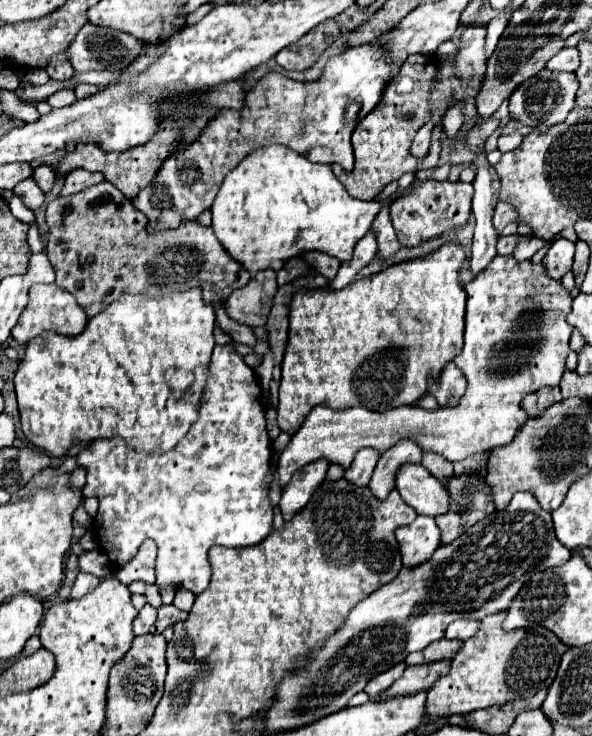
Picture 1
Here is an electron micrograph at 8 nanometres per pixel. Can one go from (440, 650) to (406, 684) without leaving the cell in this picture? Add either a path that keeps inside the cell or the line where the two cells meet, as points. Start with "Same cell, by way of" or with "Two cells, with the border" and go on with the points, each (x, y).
Two cells, with the border (408, 665), (417, 665), (424, 664), (425, 662), (438, 662), (445, 661), (446, 659), (452, 659)

